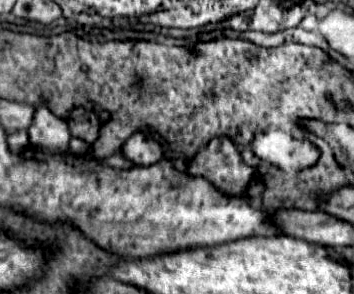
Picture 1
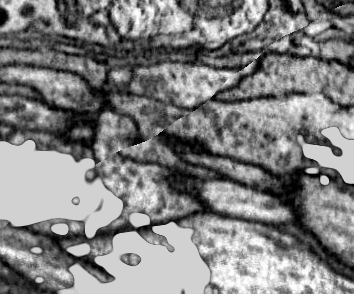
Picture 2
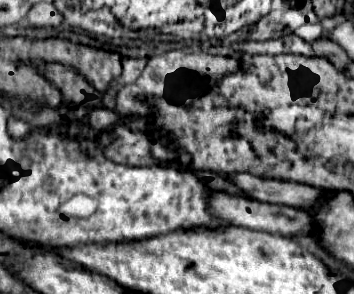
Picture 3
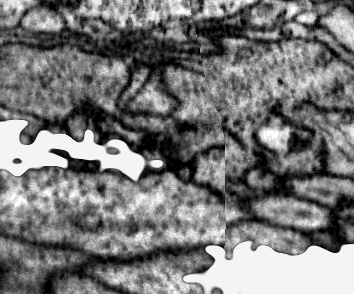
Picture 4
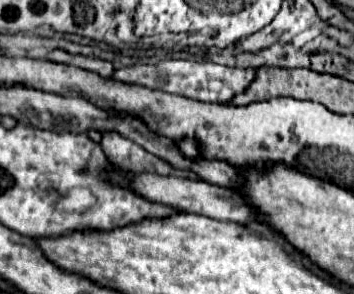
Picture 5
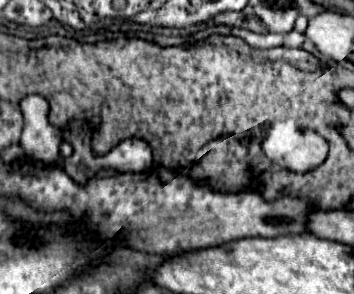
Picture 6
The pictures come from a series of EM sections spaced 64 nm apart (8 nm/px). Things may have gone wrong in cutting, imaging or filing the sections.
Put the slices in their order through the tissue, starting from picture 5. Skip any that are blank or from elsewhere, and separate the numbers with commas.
5, 2, 3, 4, 1, 6

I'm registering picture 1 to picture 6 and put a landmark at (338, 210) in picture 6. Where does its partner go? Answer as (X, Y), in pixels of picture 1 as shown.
(331, 215)

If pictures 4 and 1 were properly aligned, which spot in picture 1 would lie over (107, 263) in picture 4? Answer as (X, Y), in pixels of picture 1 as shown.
(105, 254)

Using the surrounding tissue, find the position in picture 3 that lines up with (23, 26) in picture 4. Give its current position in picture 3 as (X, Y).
(21, 17)

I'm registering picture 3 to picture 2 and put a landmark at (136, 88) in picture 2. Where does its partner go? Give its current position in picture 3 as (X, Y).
(145, 82)

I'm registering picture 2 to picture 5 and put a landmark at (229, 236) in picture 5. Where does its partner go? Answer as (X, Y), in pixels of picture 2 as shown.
(238, 230)

